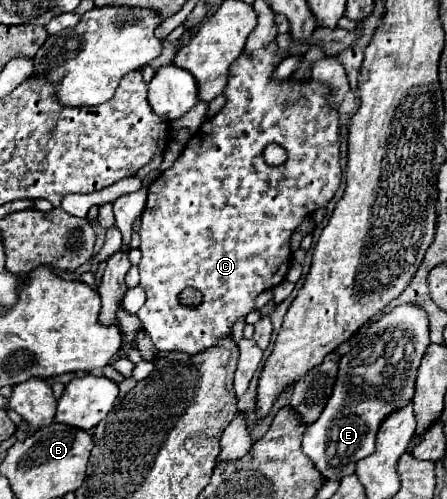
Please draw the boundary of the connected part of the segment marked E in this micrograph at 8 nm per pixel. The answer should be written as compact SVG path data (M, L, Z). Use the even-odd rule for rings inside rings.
M403 304L393 308L389 314L385 314L379 322L371 324L365 336L361 338L361 342L353 346L347 354L343 354L339 362L339 374L337 374L333 394L325 404L325 410L321 412L321 416L303 434L303 452L321 470L325 480L341 480L343 476L353 474L355 462L369 456L375 450L375 434L381 420L391 412L399 410L403 404L407 404L413 398L415 374L427 344L429 344L429 326L427 326L425 312L421 308L415 308L413 304ZM379 358L385 362L385 366L381 366L381 376L377 378Z

